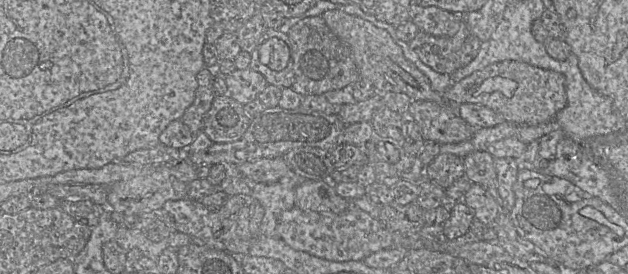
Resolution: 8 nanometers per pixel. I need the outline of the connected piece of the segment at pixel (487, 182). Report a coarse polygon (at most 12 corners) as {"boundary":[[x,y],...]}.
{"boundary":[[474,151],[463,158],[465,176],[504,209],[494,157]]}

